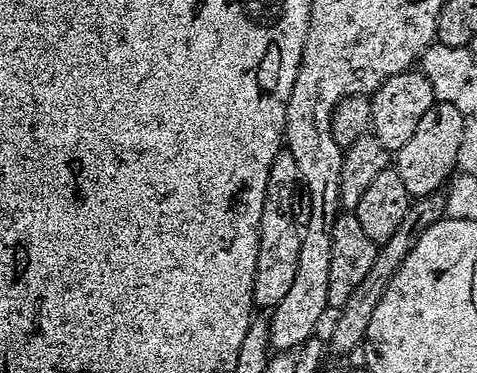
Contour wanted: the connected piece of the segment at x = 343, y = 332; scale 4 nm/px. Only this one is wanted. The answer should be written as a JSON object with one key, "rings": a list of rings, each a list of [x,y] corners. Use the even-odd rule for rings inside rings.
{"rings":[[[437,192],[427,194],[425,198],[415,199],[409,205],[406,216],[402,216],[402,224],[398,224],[394,236],[390,236],[390,240],[379,243],[374,256],[374,264],[370,264],[370,272],[366,272],[362,284],[358,284],[358,288],[354,288],[354,292],[350,292],[346,304],[339,307],[337,314],[340,315],[337,316],[336,323],[332,326],[332,335],[326,338],[331,353],[333,350],[336,354],[348,354],[356,345],[357,349],[364,342],[366,328],[370,324],[370,316],[374,312],[378,300],[383,296],[386,284],[390,284],[394,272],[410,252],[416,238],[422,236],[422,232],[426,232],[426,228],[430,228],[430,224],[434,224],[439,218],[445,217],[444,197],[443,193]]]}

